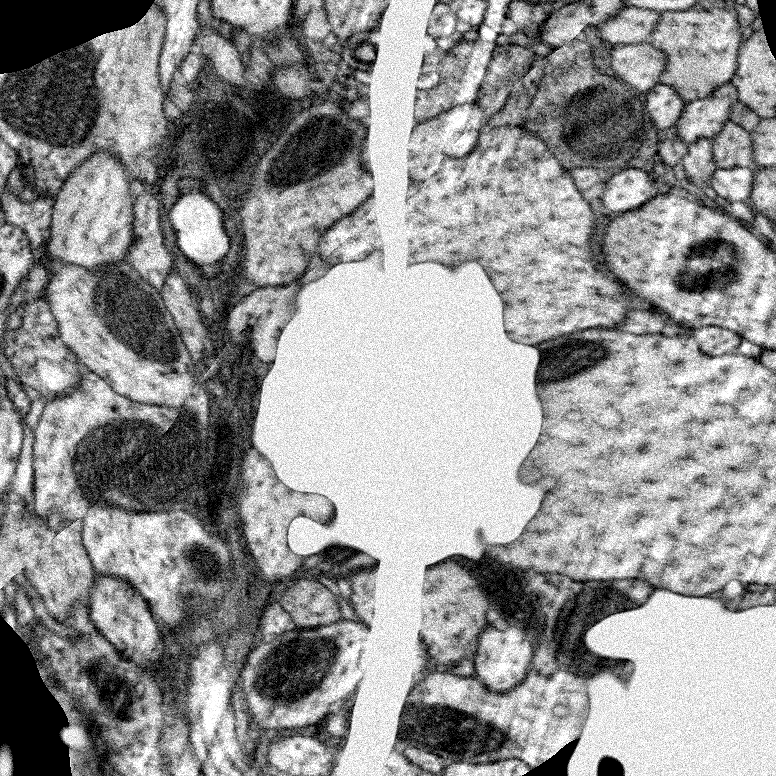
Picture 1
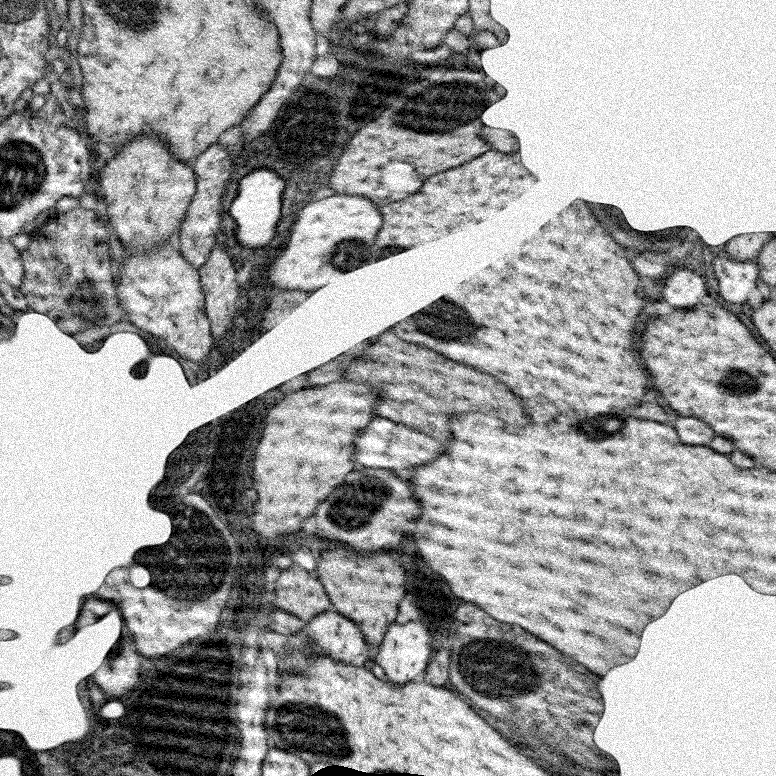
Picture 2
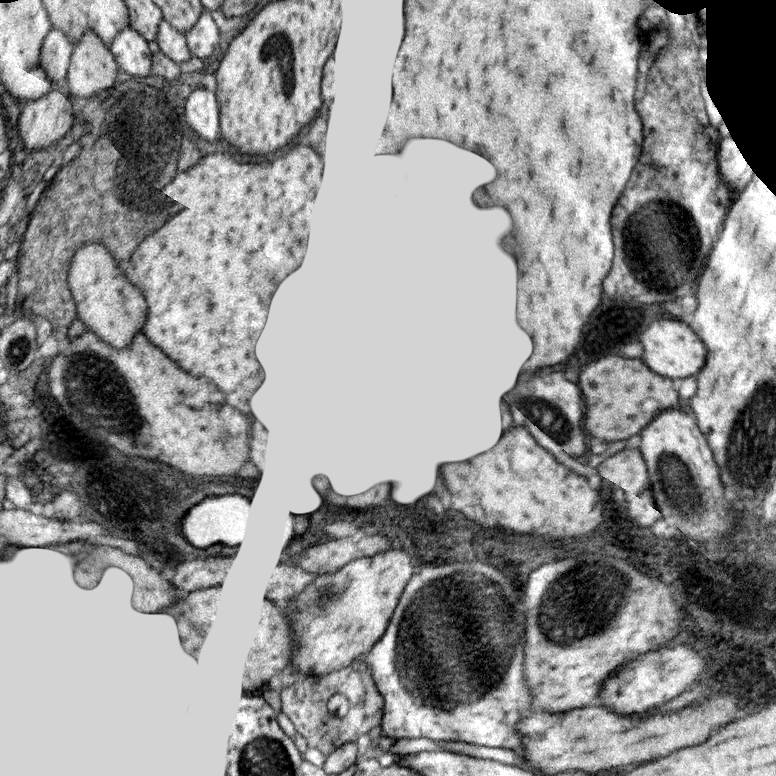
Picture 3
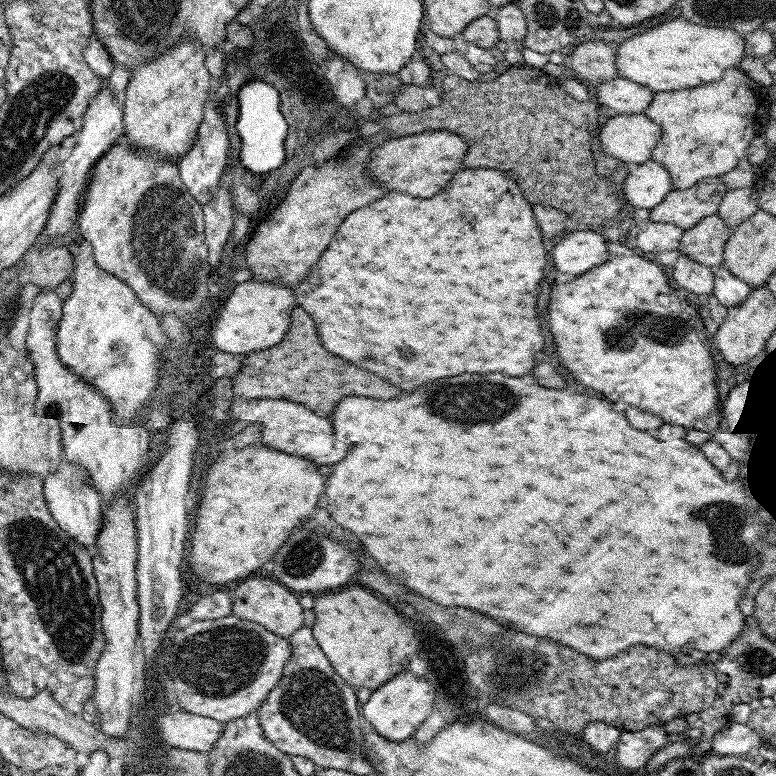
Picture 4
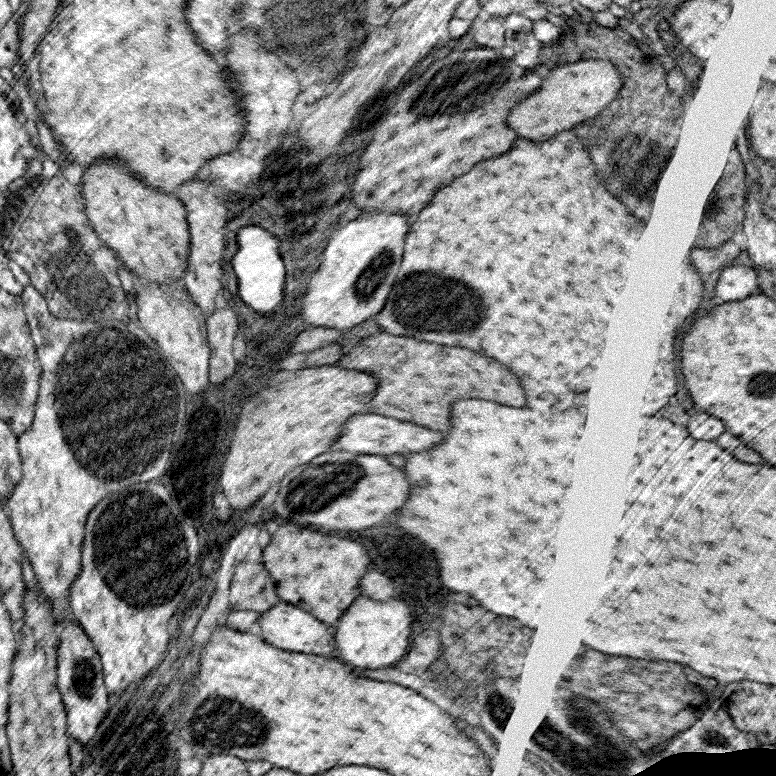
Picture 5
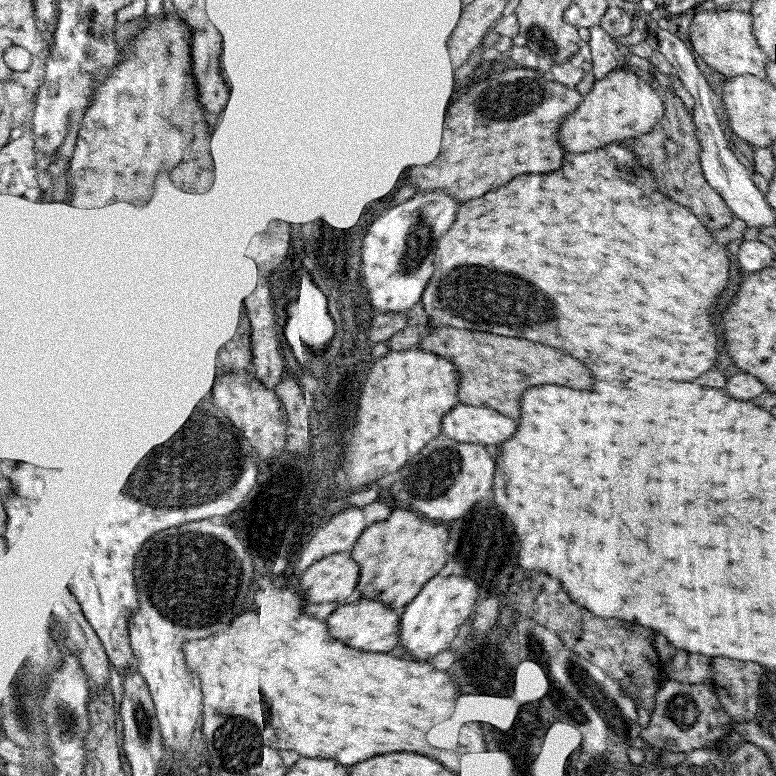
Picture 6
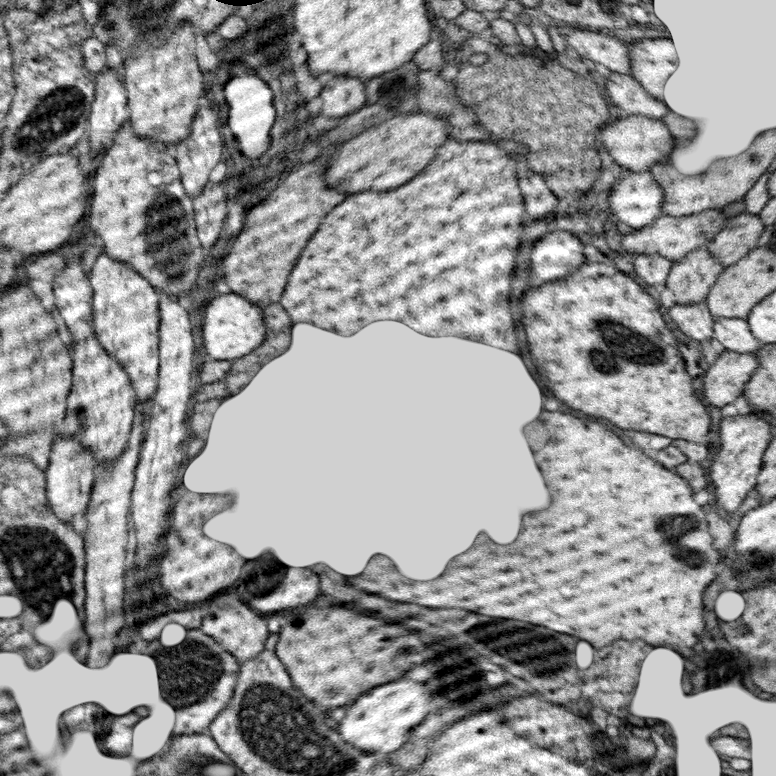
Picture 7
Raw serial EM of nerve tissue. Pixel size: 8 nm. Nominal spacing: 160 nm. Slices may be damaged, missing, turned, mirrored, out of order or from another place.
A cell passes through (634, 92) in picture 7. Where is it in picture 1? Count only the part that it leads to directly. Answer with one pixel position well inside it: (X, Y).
(629, 27)

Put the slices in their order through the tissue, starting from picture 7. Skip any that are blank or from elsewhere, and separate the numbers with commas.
7, 4, 1, 3, 2, 5, 6

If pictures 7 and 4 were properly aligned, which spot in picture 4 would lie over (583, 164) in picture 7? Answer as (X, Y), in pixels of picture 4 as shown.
(567, 171)

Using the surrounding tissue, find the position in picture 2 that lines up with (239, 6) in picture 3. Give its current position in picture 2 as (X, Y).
(772, 339)

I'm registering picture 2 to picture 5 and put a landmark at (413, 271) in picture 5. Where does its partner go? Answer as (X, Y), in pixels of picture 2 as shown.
(407, 243)

